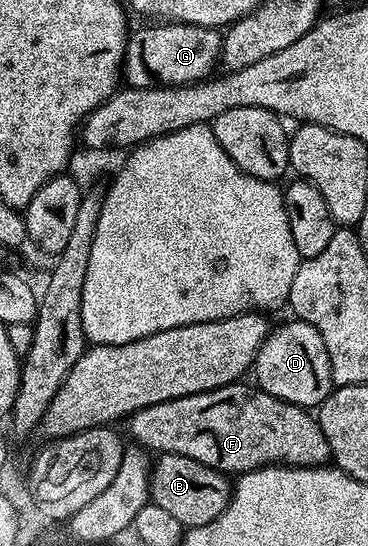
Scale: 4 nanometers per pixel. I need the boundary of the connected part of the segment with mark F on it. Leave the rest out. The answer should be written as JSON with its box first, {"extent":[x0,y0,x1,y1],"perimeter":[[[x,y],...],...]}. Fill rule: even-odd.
{"extent":[127,381,331,476],"perimeter":[[[243,381],[231,382],[222,388],[142,408],[127,419],[131,441],[149,452],[190,456],[190,460],[198,460],[198,464],[206,464],[225,476],[246,474],[259,466],[323,466],[331,459],[330,444],[326,444],[326,436],[322,436],[319,421],[313,415],[311,418],[305,407],[278,400],[259,388],[247,390],[244,385]]]}

